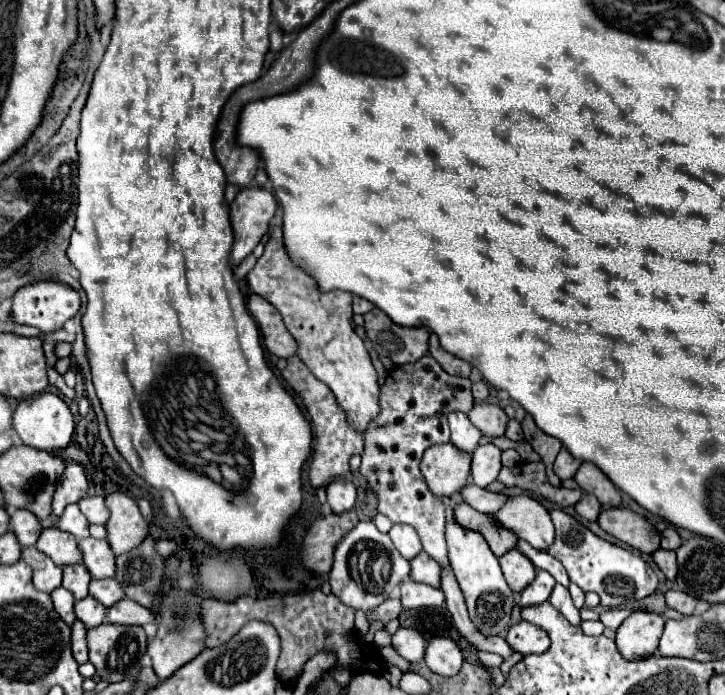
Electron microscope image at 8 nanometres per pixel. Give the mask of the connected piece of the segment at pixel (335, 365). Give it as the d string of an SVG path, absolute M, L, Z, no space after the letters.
M274 227L270 231L270 241L266 243L264 255L258 259L254 269L248 273L248 285L254 293L258 293L266 301L270 301L280 311L288 331L292 333L292 337L298 343L298 357L306 363L306 367L314 373L316 379L320 379L322 383L326 383L332 389L332 393L338 399L338 405L346 411L350 425L354 425L358 431L364 431L368 421L378 413L378 393L380 391L378 391L376 369L370 361L370 355L364 347L364 341L352 329L352 295L348 291L322 293L318 289L316 279L308 271L304 271L300 265L296 265L290 259L290 255L286 253L282 227Z

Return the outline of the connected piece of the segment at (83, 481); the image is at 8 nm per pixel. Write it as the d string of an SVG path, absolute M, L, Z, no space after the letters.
M74 461L68 463L64 475L60 477L60 481L56 485L56 493L54 493L54 501L52 501L54 515L60 517L64 507L70 503L76 503L80 497L86 495L86 491L88 491L88 479L86 479L82 465L78 465Z

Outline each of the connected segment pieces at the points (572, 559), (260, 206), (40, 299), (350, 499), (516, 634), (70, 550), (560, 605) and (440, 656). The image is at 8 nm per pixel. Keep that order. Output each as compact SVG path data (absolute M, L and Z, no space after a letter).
M552 509L550 515L556 525L556 541L552 543L552 549L548 549L548 553L554 555L564 565L572 583L582 587L584 591L598 593L604 607L624 607L656 591L658 587L656 573L640 555L600 539L562 509Z
M258 185L244 187L230 203L230 219L236 235L232 247L234 267L260 243L262 235L268 231L270 219L276 213L276 207L278 199L274 193Z
M40 281L36 285L26 285L12 297L12 319L16 325L30 325L38 327L42 333L54 333L60 329L68 319L72 319L80 309L78 293L62 283Z
M336 479L326 487L326 493L328 493L328 503L334 513L344 513L344 511L354 509L358 495L356 495L356 487L352 481Z
M520 621L518 625L510 627L510 631L506 633L506 641L512 651L518 651L522 655L544 653L550 647L550 637L546 635L546 631L526 621Z
M56 527L44 529L36 541L36 549L48 555L58 567L80 563L80 551L76 549L76 545L78 545L76 537Z
M556 585L548 601L550 601L572 625L580 625L580 623L582 623L582 619L580 619L580 609L574 607L572 597L570 597L570 591L568 591L566 587Z
M436 637L428 643L426 647L426 655L424 655L424 661L426 665L438 673L438 675L444 675L444 677L450 677L450 675L456 675L460 671L460 665L462 665L462 651L460 647L450 639L450 637Z

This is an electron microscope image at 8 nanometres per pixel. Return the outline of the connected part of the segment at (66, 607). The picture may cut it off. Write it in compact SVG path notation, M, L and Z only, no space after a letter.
M58 587L58 589L54 589L54 591L50 593L50 599L52 599L54 609L56 609L56 613L60 615L60 619L66 621L68 625L72 625L72 621L76 619L76 617L74 617L74 609L72 609L72 605L74 605L72 593L68 593L64 587Z

